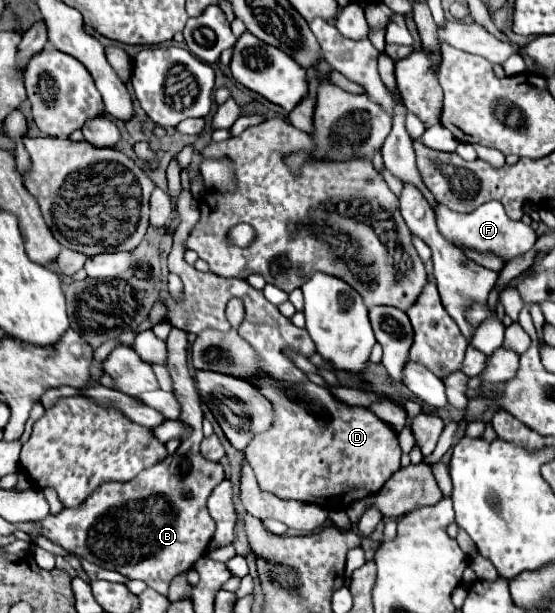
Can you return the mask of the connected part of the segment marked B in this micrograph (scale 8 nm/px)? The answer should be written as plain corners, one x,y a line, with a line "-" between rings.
171,329
167,337
167,369
173,379
173,393
181,405
179,421
191,427
191,433
181,437
177,451
127,483
99,485
87,501
35,521
35,529
27,533
33,545
43,535
65,547
71,555
85,557
129,579
145,581
147,587
161,595
167,595
175,575
191,569
207,553
215,533
215,521
207,511
207,497
225,479
223,467
199,453
203,411
195,381
187,369
187,333
181,329

